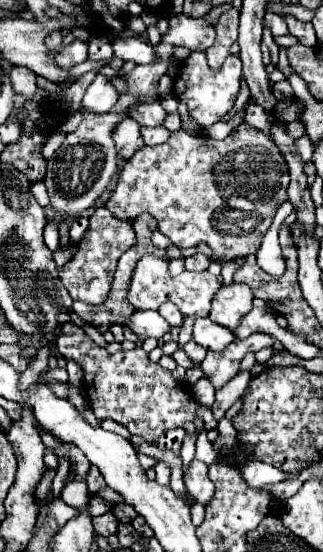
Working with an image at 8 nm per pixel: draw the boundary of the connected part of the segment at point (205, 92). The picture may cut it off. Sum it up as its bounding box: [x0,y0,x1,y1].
[173,52,241,128]

